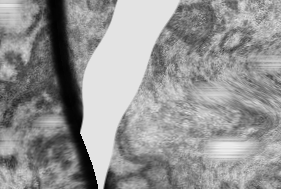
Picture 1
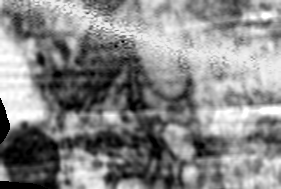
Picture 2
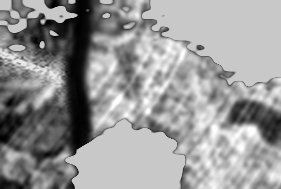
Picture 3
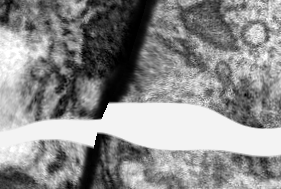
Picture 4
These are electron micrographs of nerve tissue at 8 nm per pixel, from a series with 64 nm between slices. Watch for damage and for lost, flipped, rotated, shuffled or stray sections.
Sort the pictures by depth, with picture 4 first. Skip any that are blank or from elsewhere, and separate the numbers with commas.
4, 1, 2, 3

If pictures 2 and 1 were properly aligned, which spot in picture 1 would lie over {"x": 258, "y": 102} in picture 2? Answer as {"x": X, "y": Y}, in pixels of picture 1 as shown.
{"x": 204, "y": 111}

